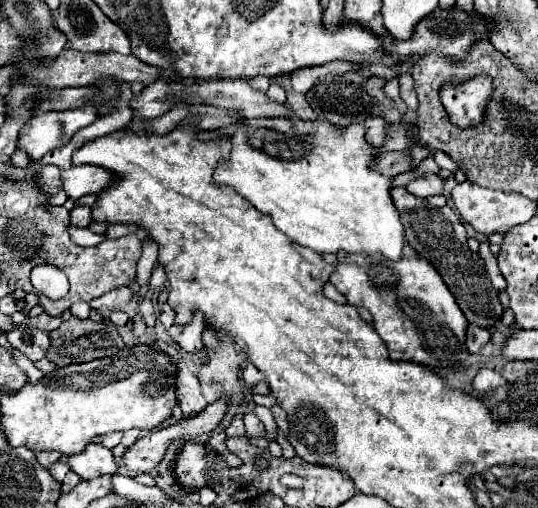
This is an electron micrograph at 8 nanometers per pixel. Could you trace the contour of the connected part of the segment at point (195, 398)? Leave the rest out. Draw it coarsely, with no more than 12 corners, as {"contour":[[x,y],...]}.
{"contour":[[177,365],[177,399],[185,417],[201,413],[207,401],[199,379]]}

